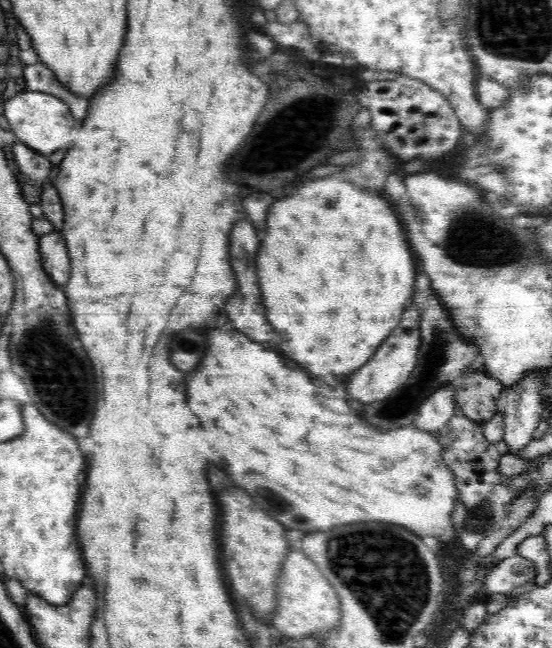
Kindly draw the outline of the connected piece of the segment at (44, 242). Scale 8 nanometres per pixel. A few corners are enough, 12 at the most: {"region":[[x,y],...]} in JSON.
{"region":[[61,232],[39,237],[43,269],[56,286],[70,278],[70,258]]}

